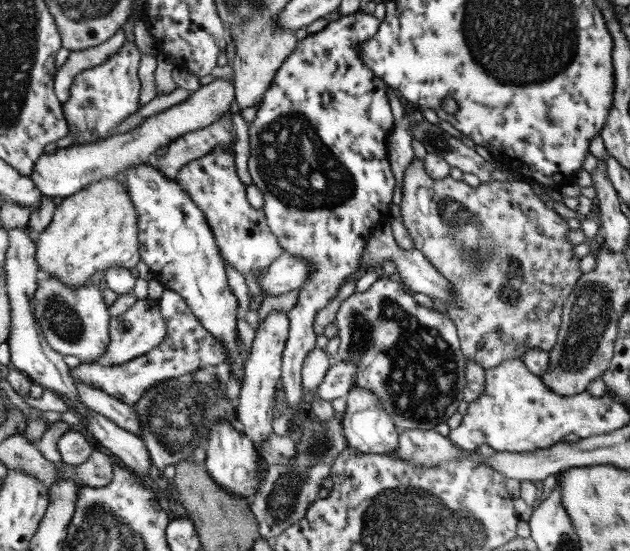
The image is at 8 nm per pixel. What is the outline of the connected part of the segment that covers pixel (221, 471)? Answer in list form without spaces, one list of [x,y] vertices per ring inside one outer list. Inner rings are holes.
[[[229,419],[217,421],[211,426],[205,463],[209,473],[226,489],[225,491],[251,500],[262,481],[260,456],[254,442],[245,433],[235,429]]]

